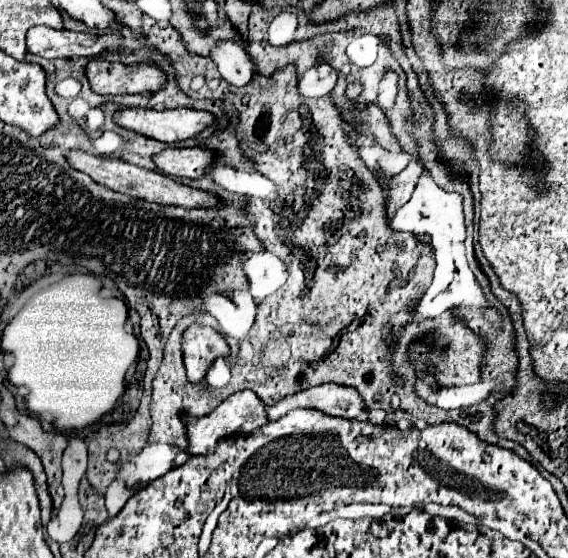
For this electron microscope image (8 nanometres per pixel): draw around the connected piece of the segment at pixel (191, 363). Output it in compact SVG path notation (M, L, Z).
M192 324L184 332L182 350L184 350L186 374L188 374L188 380L192 380L192 384L200 384L206 378L216 358L220 356L226 358L230 354L228 344L216 330L208 326L198 326L198 324Z

